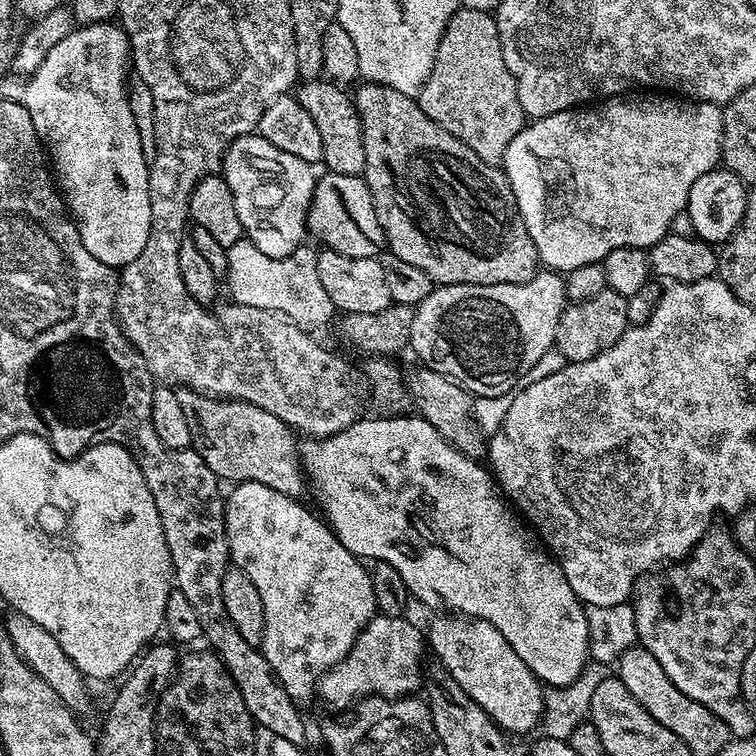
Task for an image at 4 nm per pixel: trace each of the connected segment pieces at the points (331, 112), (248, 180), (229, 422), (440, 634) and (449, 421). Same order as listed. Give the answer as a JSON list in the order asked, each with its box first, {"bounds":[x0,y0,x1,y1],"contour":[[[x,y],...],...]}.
[{"bounds":[295,78,366,176],"contour":[[[308,78],[295,89],[296,101],[310,114],[322,138],[323,167],[330,172],[358,176],[363,173],[366,152],[362,146],[362,126],[353,97],[327,78]]]},{"bounds":[222,134,318,258],"contour":[[[258,134],[240,136],[224,149],[222,175],[230,194],[234,194],[234,210],[242,222],[244,234],[262,254],[270,258],[286,258],[306,240],[308,207],[318,176],[313,165],[278,150]]]},{"bounds":[178,390,306,497],"contour":[[[191,390],[178,391],[178,402],[182,402],[182,414],[186,414],[190,426],[192,447],[202,462],[210,466],[217,480],[262,482],[262,486],[270,486],[270,490],[278,490],[278,494],[303,497],[306,477],[300,467],[297,433],[274,418],[270,410],[241,400],[203,396],[201,392]]]},{"bounds":[426,614,545,733],"contour":[[[459,614],[440,615],[444,616],[438,617],[426,628],[426,644],[431,655],[432,652],[436,655],[435,659],[450,673],[454,682],[458,682],[458,686],[462,686],[462,690],[466,690],[466,694],[470,694],[470,698],[474,698],[474,702],[478,702],[478,706],[482,706],[482,710],[486,710],[488,717],[505,733],[528,732],[532,727],[535,729],[544,713],[545,691],[526,662],[514,654],[514,646],[510,646],[510,642],[506,642],[506,638],[502,638],[502,634],[498,634],[490,622],[465,618]]]},{"bounds":[406,366,488,461],"contour":[[[416,366],[412,373],[406,376],[406,396],[414,407],[415,415],[421,416],[450,446],[454,446],[463,456],[469,456],[471,460],[483,461],[488,455],[488,440],[476,425],[476,419],[472,413],[474,397],[471,392],[454,383],[450,378],[438,374],[434,370],[423,366]]]}]

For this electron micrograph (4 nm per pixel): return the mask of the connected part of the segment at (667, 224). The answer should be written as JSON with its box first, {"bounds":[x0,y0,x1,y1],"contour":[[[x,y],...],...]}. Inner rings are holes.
{"bounds":[502,94,724,274],"contour":[[[624,94],[619,98],[608,98],[603,102],[593,103],[591,106],[568,108],[565,112],[550,114],[533,119],[510,142],[502,161],[502,171],[507,176],[512,193],[516,199],[516,205],[520,211],[522,222],[526,222],[526,230],[530,238],[534,238],[534,246],[540,255],[540,263],[545,269],[555,270],[566,274],[578,266],[598,264],[603,262],[608,255],[619,248],[652,248],[664,236],[669,235],[674,218],[678,218],[680,212],[688,207],[690,198],[690,186],[702,178],[711,168],[721,163],[720,147],[722,146],[722,126],[724,114],[721,105],[690,100],[687,98],[673,98],[664,94],[655,100],[652,94]]]}

